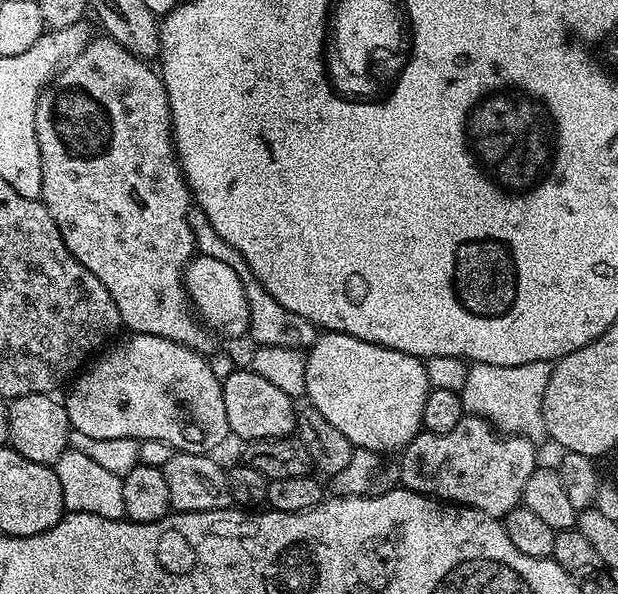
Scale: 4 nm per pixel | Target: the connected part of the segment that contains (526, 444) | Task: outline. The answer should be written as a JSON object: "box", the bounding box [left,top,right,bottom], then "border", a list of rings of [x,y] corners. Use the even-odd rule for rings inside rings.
{"box":[400,415,538,519],"border":[[[463,415],[447,433],[416,434],[401,450],[401,457],[400,481],[405,488],[499,519],[505,519],[522,504],[524,483],[538,465],[531,438],[507,435],[473,415]]]}

